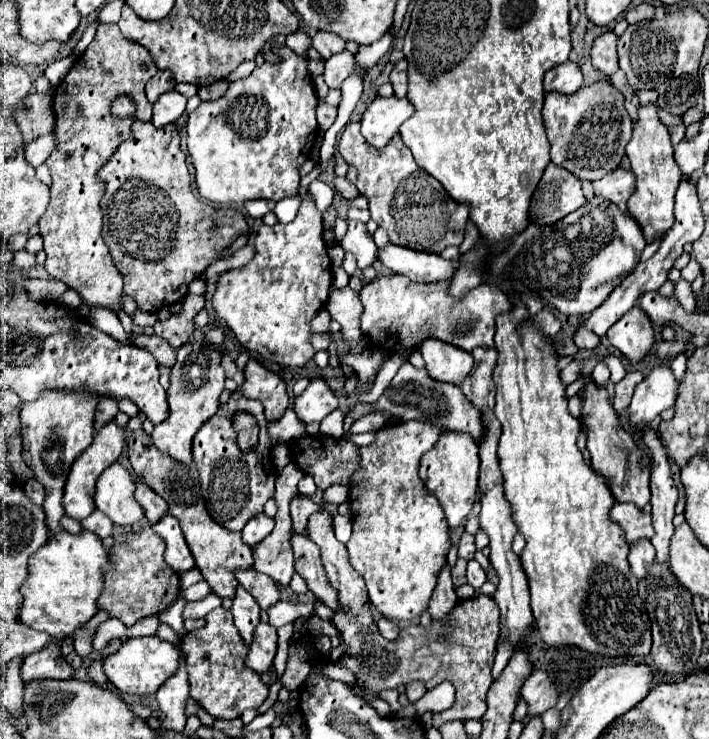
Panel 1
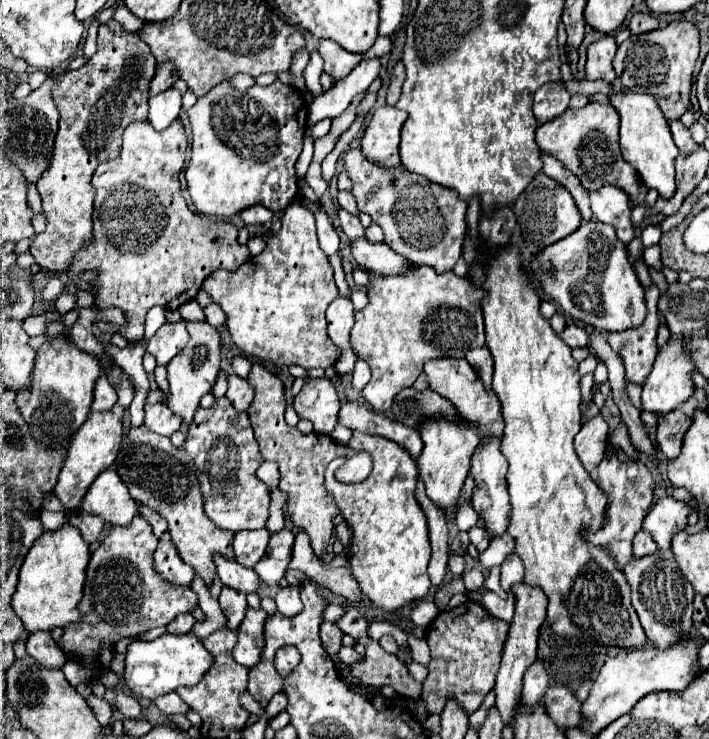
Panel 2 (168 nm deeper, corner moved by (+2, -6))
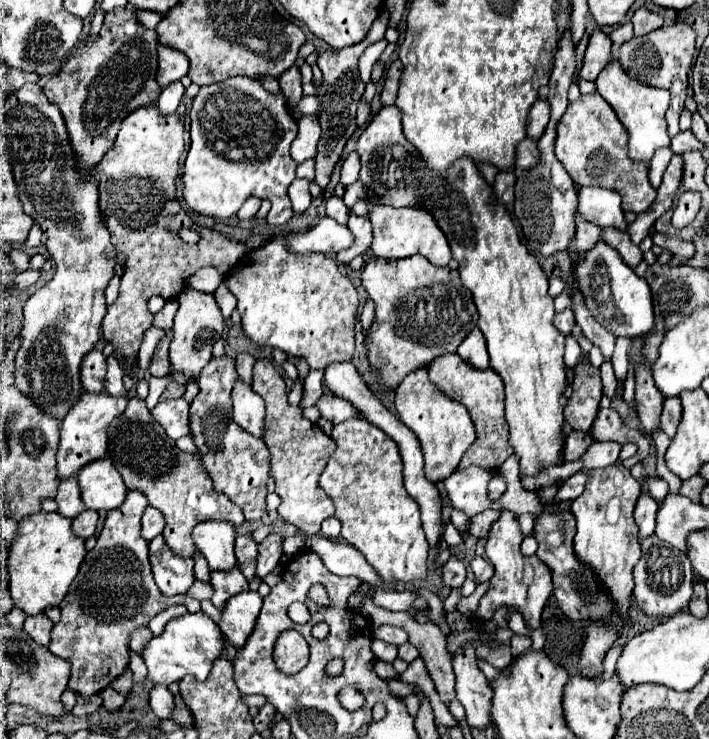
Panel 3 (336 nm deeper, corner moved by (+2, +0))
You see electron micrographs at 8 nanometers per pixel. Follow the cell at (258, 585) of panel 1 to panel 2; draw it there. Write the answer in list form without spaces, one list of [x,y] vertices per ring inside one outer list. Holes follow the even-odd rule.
[[[215,557],[215,565],[217,565],[217,575],[221,579],[223,585],[241,591],[241,593],[257,593],[261,579],[255,575],[253,569],[243,567],[235,561],[229,561],[225,557]]]

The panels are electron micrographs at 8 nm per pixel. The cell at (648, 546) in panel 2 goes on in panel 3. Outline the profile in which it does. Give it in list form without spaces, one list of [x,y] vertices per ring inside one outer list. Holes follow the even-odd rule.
[[[647,491],[641,493],[635,505],[635,523],[639,525],[639,537],[649,537],[655,531],[655,513],[657,513],[657,503],[649,497]]]

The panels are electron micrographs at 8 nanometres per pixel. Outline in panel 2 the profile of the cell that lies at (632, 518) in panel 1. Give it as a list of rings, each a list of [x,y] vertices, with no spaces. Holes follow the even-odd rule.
[[[673,497],[657,499],[657,503],[653,503],[643,521],[643,531],[651,533],[659,549],[669,549],[671,537],[687,525],[687,515],[689,515],[687,503],[675,501]]]

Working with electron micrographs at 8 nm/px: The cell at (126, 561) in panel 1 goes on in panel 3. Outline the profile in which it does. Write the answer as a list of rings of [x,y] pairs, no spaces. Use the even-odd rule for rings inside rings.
[[[127,491],[123,505],[107,511],[97,545],[87,551],[71,583],[71,593],[67,593],[63,605],[59,605],[61,619],[51,631],[49,651],[71,663],[67,689],[81,697],[97,695],[127,669],[131,633],[139,627],[147,627],[157,613],[171,605],[185,605],[189,613],[201,611],[197,599],[185,595],[165,597],[157,589],[149,565],[147,541],[141,537],[141,517],[147,505],[149,501],[143,493]]]

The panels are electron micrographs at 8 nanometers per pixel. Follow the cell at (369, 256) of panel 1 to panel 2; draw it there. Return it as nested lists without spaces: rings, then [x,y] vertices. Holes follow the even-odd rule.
[[[339,209],[339,221],[341,221],[341,229],[343,229],[343,233],[347,235],[349,241],[355,241],[355,239],[363,237],[365,229],[361,227],[357,215],[351,215],[345,209]]]

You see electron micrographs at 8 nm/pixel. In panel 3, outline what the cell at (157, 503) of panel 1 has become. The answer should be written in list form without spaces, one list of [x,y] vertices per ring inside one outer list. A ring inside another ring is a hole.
[[[147,507],[141,519],[141,537],[145,537],[145,541],[151,541],[159,533],[163,533],[163,527],[165,527],[163,515],[155,511],[155,507]]]

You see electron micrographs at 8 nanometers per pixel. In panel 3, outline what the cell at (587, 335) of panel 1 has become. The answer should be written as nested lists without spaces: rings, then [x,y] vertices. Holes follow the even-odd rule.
[[[565,309],[561,313],[555,313],[555,327],[561,333],[569,333],[573,325],[575,325],[575,317],[573,317],[573,311],[571,309]]]

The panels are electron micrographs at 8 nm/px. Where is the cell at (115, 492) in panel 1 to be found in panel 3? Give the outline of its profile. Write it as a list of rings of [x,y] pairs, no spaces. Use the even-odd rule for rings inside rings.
[[[109,457],[91,461],[91,465],[85,465],[79,471],[77,481],[81,489],[81,499],[87,509],[109,511],[119,507],[125,501],[127,487],[123,485],[119,471],[113,467]]]

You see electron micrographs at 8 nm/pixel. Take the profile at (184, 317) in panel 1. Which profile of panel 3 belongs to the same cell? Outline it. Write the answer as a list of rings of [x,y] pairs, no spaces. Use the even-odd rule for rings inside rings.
[[[169,331],[167,337],[155,349],[155,355],[153,355],[151,365],[149,365],[149,373],[153,377],[165,377],[171,371],[171,361],[169,361],[169,343],[171,343],[171,337],[173,337],[173,333]]]

